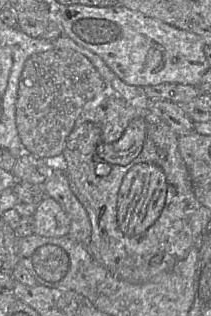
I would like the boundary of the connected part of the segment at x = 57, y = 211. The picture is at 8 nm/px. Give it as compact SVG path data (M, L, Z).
M44 196L33 218L36 235L59 238L69 233L70 219L62 206L53 198Z

